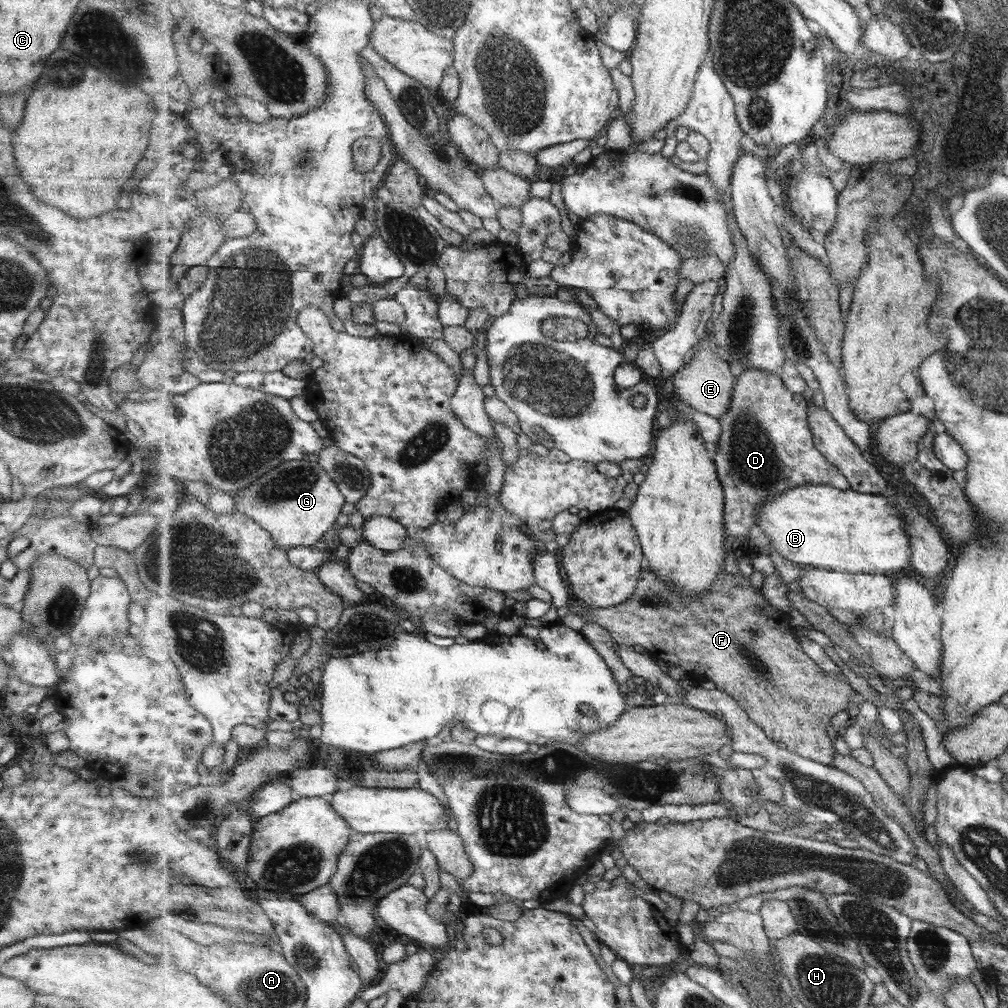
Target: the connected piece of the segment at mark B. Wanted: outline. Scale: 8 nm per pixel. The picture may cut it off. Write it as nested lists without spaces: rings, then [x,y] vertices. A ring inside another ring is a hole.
[[[811,484],[799,486],[787,491],[787,493],[783,492],[774,498],[770,498],[770,500],[766,500],[766,502],[762,504],[762,508],[758,514],[757,526],[759,526],[765,536],[769,538],[769,544],[771,544],[775,551],[781,554],[785,559],[792,561],[793,564],[797,563],[801,566],[807,565],[851,574],[884,574],[890,575],[892,578],[899,577],[907,572],[912,572],[912,547],[910,546],[908,531],[905,530],[902,512],[891,499],[885,496],[864,494],[857,490],[840,490],[836,487],[824,485]]]

